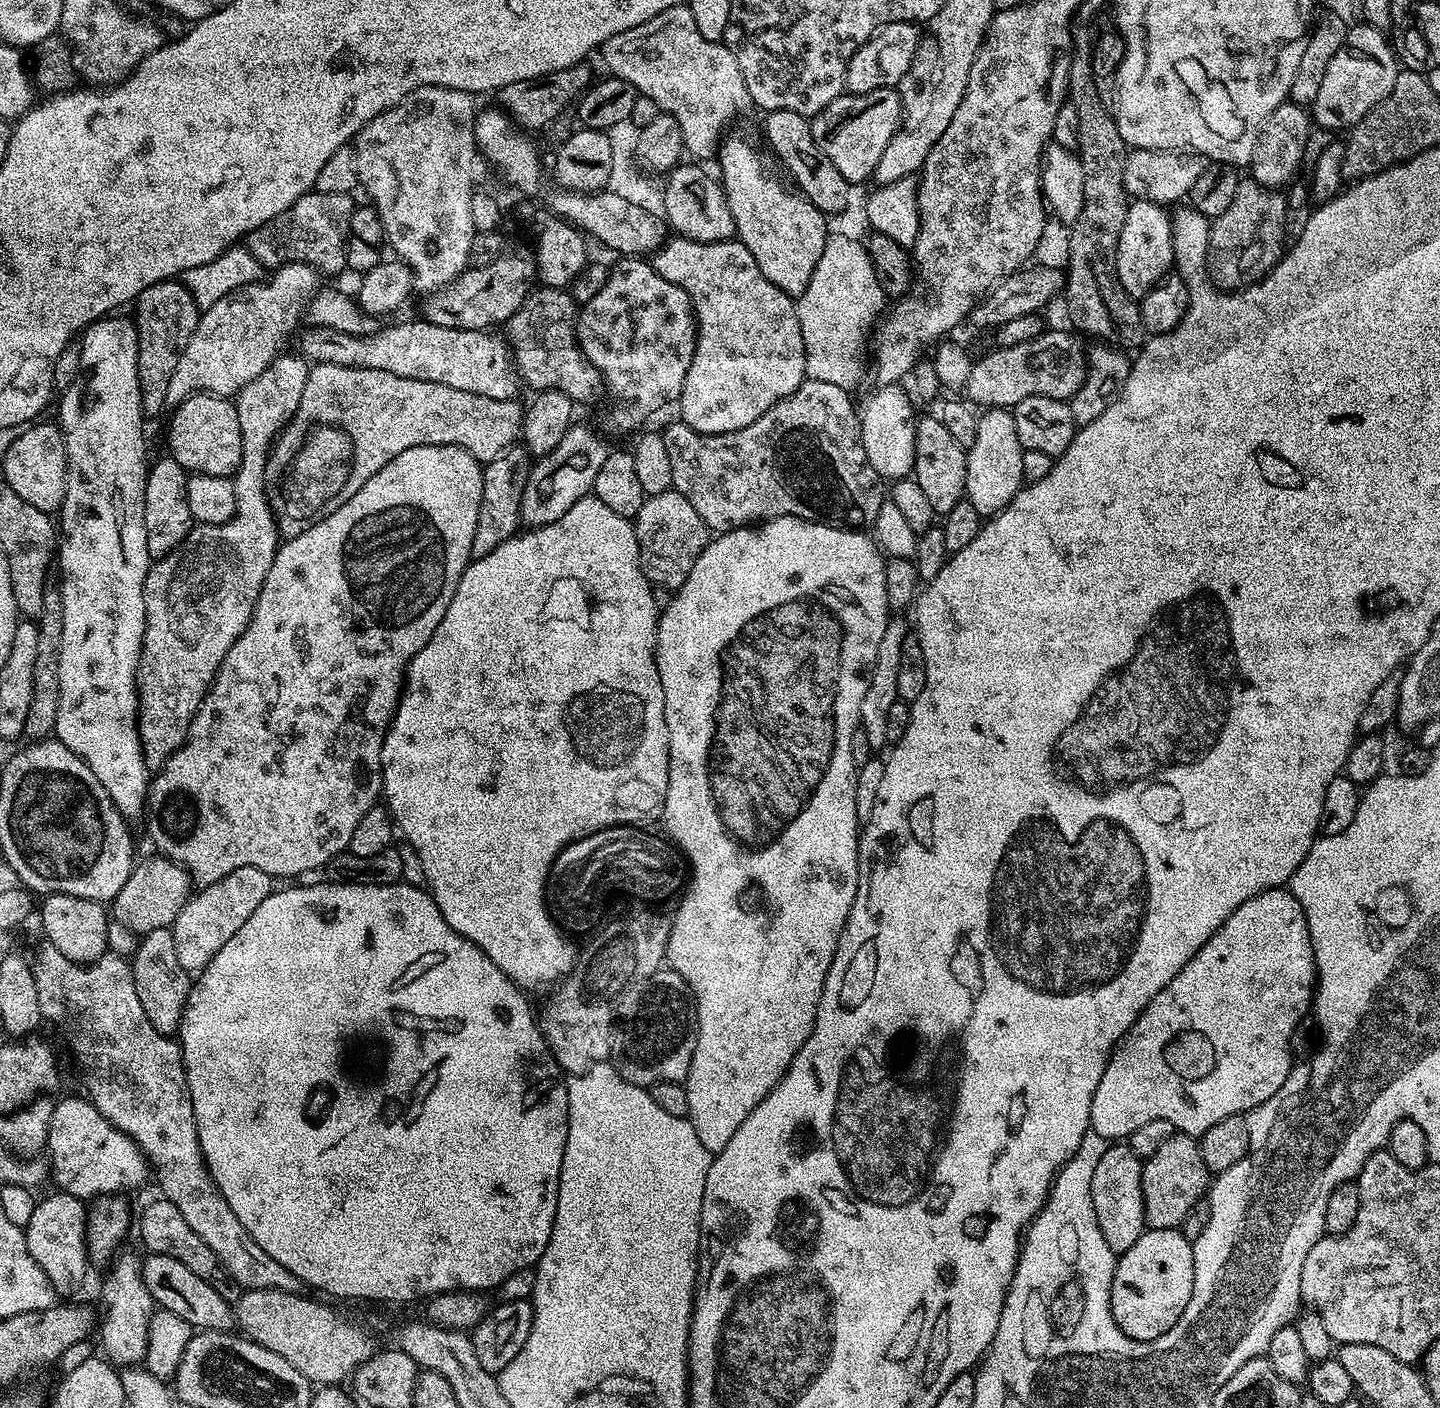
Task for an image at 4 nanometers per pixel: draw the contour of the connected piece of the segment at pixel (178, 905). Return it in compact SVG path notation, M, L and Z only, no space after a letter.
M152 854L145 864L137 863L133 867L130 878L126 878L126 886L122 886L110 902L110 916L115 923L117 920L122 927L130 928L135 934L171 928L193 892L194 885L187 868L166 856Z

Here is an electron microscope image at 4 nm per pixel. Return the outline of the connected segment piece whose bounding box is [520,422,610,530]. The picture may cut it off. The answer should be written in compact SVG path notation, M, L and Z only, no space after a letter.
M579 422L573 423L553 452L539 457L531 465L526 490L522 490L521 525L531 530L562 518L574 502L591 493L594 478L598 478L598 470L602 470L602 462L606 462L609 451L609 445L604 445L603 438L594 429Z

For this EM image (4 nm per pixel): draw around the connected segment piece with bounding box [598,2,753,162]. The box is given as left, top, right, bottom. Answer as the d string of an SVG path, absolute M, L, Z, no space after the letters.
M682 2L678 6L674 6L670 10L662 10L662 14L658 14L654 18L650 18L646 22L642 22L638 26L634 26L630 30L626 30L622 34L614 34L605 44L600 45L598 49L598 56L604 59L604 64L609 69L607 70L611 75L616 76L619 80L625 80L634 86L637 93L641 97L644 96L648 100L653 100L657 104L659 111L661 113L673 116L678 122L680 127L680 133L682 134L682 142L684 143L685 153L691 154L693 152L695 159L700 162L705 162L717 155L718 152L718 141L721 139L724 127L731 122L735 116L740 116L743 114L747 108L751 109L753 107L752 99L750 98L750 90L746 90L746 82L742 78L742 70L738 70L738 62L734 58L734 54L730 54L728 47L718 40L707 40L702 38L702 34L698 30L698 25L694 23L694 14L692 13L691 7L687 3Z

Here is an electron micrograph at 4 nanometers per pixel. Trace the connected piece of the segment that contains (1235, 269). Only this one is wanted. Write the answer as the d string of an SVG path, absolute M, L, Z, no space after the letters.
M1253 178L1241 179L1234 190L1234 202L1230 202L1230 210L1211 221L1207 265L1208 276L1217 289L1235 294L1249 288L1251 284L1259 284L1280 261L1286 243L1284 244L1284 200L1279 194L1279 191L1265 188Z

